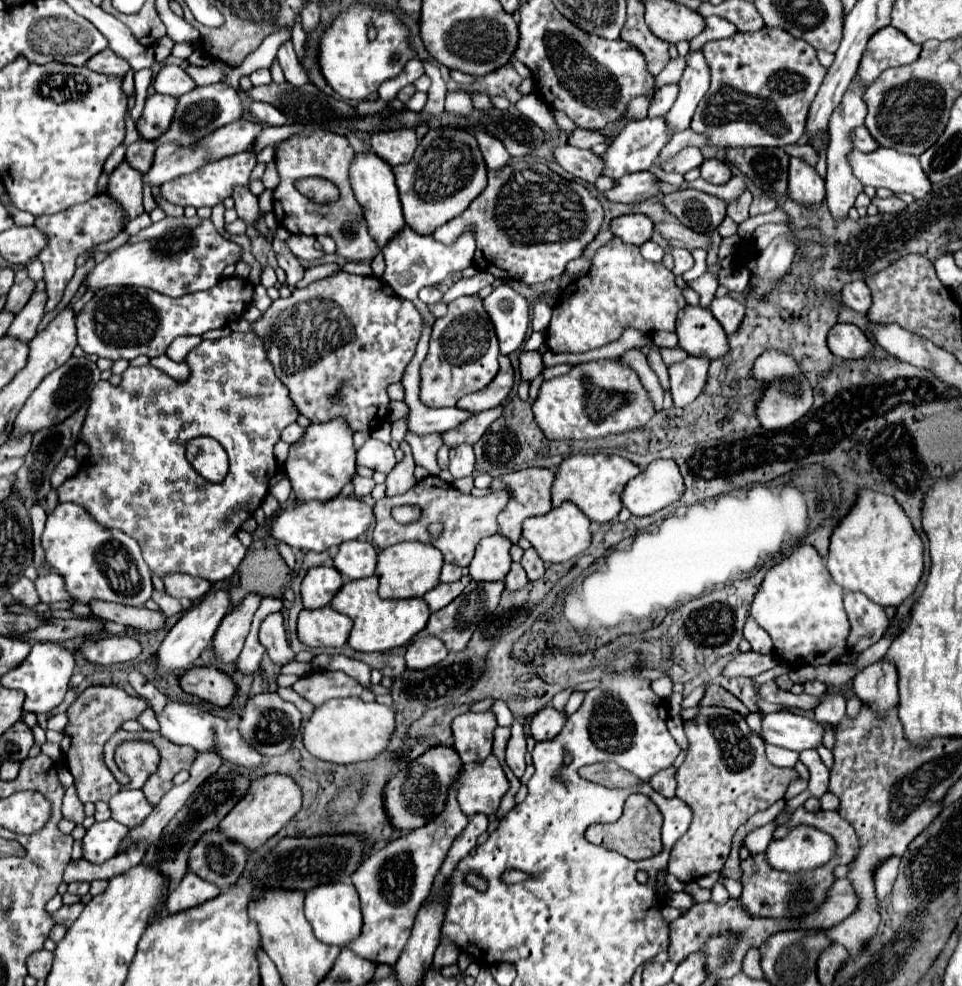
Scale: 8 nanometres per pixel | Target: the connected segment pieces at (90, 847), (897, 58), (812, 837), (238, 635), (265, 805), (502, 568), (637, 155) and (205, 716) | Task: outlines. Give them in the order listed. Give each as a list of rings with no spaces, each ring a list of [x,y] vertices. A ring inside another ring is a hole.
[[[113,819],[95,823],[91,829],[87,829],[87,835],[83,837],[83,857],[93,863],[103,863],[115,857],[127,833],[129,829]]]
[[[893,25],[879,29],[867,43],[859,65],[859,81],[869,87],[885,69],[913,63],[921,53],[921,45],[907,39]]]
[[[809,825],[791,827],[787,837],[771,839],[765,855],[773,869],[785,873],[803,873],[827,865],[835,857],[837,845],[829,833]]]
[[[247,595],[239,609],[231,611],[219,625],[215,637],[213,637],[213,653],[215,659],[221,661],[223,665],[235,663],[239,657],[243,643],[249,635],[249,625],[253,619],[253,613],[257,611],[261,603],[261,595]]]
[[[265,775],[251,783],[247,797],[243,797],[231,809],[231,813],[219,823],[217,831],[223,833],[229,841],[253,851],[265,845],[269,837],[273,837],[281,827],[285,827],[299,809],[301,809],[301,789],[297,787],[297,783],[287,775],[271,775],[271,777]]]
[[[501,533],[483,537],[469,565],[471,577],[475,581],[503,581],[511,567],[511,545],[513,543],[507,541],[507,537],[503,537]]]
[[[645,117],[639,121],[629,121],[625,125],[625,129],[615,137],[613,145],[609,147],[609,151],[603,155],[603,159],[607,161],[607,169],[605,175],[611,179],[619,179],[627,173],[635,173],[635,171],[647,171],[657,159],[661,149],[671,141],[671,133],[667,133],[667,123],[665,117]]]
[[[177,701],[167,703],[165,711],[161,715],[157,715],[157,719],[161,725],[161,735],[165,735],[175,745],[191,745],[197,753],[213,751],[223,761],[233,763],[233,765],[241,765],[241,767],[259,767],[265,761],[263,753],[251,749],[251,745],[247,745],[247,741],[243,741],[243,735],[239,733],[237,727],[229,725],[229,721],[225,721],[221,717],[201,711],[197,705],[177,703]]]

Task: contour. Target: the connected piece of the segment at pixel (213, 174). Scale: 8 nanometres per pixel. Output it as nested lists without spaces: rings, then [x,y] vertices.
[[[239,153],[239,155],[231,155],[231,157],[223,157],[219,161],[211,161],[203,167],[199,167],[197,171],[177,177],[173,181],[169,181],[167,185],[161,187],[161,195],[163,199],[167,199],[173,205],[181,205],[181,207],[213,207],[221,201],[225,201],[227,197],[233,195],[233,189],[243,185],[249,185],[249,177],[253,167],[257,165],[257,155],[255,153]]]

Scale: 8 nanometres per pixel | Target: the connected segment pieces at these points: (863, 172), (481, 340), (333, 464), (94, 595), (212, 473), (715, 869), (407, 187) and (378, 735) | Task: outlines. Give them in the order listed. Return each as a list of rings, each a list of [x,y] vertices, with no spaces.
[[[879,147],[875,149],[875,153],[859,153],[857,149],[853,149],[851,157],[847,159],[851,161],[851,169],[855,177],[863,185],[885,187],[885,189],[891,189],[893,193],[911,193],[915,199],[921,199],[931,191],[931,183],[919,165],[919,157],[915,155],[903,155],[903,153],[897,153],[895,149]]]
[[[467,295],[447,305],[447,315],[433,323],[429,353],[421,363],[421,401],[427,407],[453,407],[459,397],[485,389],[499,371],[495,327],[479,295]]]
[[[341,419],[329,423],[313,423],[301,441],[291,445],[289,459],[285,461],[285,475],[291,481],[297,501],[321,501],[335,499],[341,489],[355,477],[355,447],[351,441],[353,431]]]
[[[59,503],[47,517],[41,547],[45,551],[45,563],[63,577],[67,593],[77,603],[89,605],[93,599],[101,599],[141,607],[153,595],[151,571],[141,557],[139,543],[119,529],[99,525],[75,503]]]
[[[195,437],[187,443],[187,461],[207,481],[219,483],[227,475],[227,453],[211,437]]]
[[[699,707],[695,719],[685,721],[685,735],[689,739],[687,757],[677,769],[677,797],[683,799],[693,811],[693,823],[687,833],[671,847],[669,873],[673,873],[683,883],[691,883],[707,873],[719,873],[729,857],[735,831],[747,823],[757,811],[765,811],[775,801],[783,799],[787,785],[797,777],[795,769],[779,769],[765,757],[765,743],[757,733],[751,733],[747,721],[737,711],[727,707]]]
[[[435,127],[435,129],[429,129],[427,135],[419,141],[415,157],[405,165],[393,167],[393,175],[395,175],[397,189],[399,189],[399,199],[401,199],[401,205],[403,205],[405,223],[421,235],[433,233],[439,225],[443,225],[449,219],[461,215],[471,205],[471,201],[475,197],[479,197],[479,193],[487,185],[487,165],[483,165],[483,155],[479,151],[477,139],[471,131],[467,131],[463,127]]]
[[[359,697],[331,699],[315,709],[303,729],[303,743],[307,751],[321,761],[349,765],[379,757],[389,749],[395,733],[395,713],[391,707],[379,705],[377,701],[365,703]]]

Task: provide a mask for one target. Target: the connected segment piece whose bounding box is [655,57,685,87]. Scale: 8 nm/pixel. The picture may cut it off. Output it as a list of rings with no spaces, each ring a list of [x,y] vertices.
[[[677,57],[677,59],[671,59],[667,63],[667,67],[655,77],[657,79],[657,87],[665,85],[665,83],[679,83],[679,77],[685,69],[685,59],[683,57]]]

